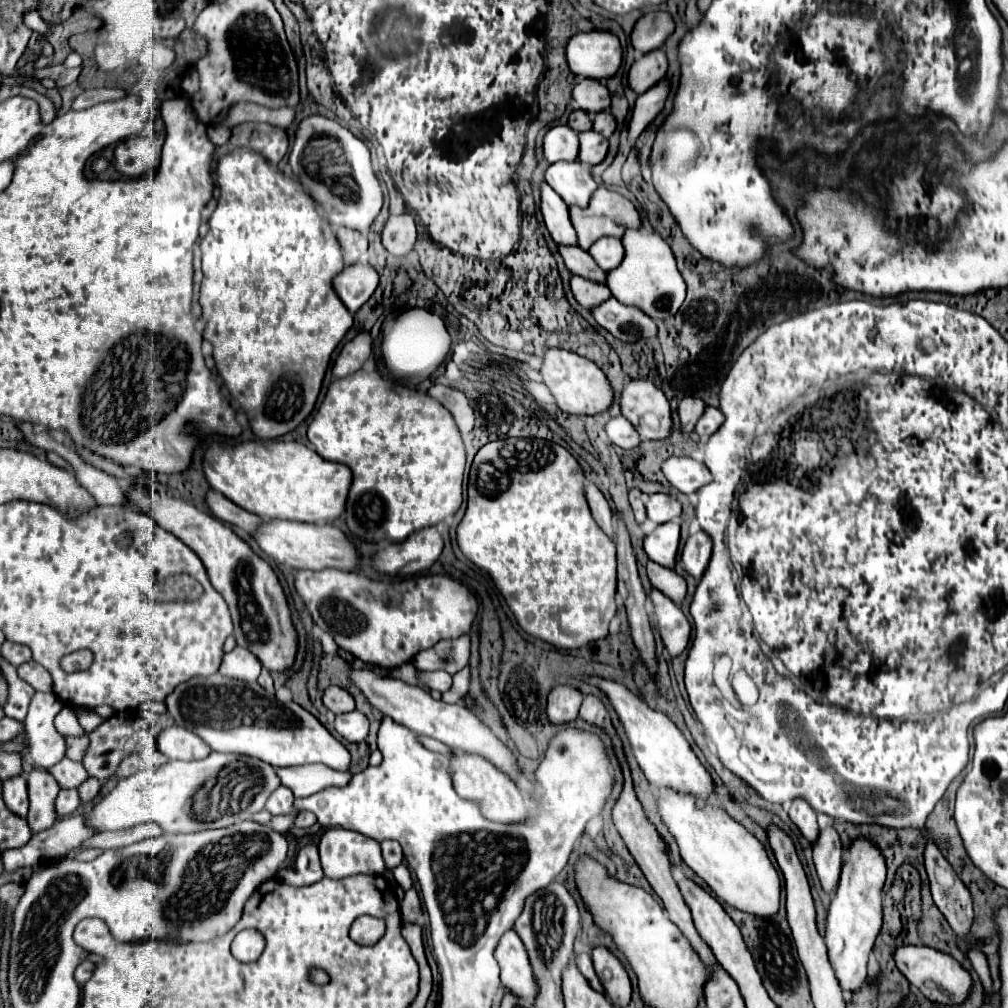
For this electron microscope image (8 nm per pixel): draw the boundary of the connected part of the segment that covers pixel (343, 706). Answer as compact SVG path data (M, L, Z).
M327 687L323 691L323 703L327 709L331 709L335 715L349 713L355 709L355 699L347 689L341 687Z

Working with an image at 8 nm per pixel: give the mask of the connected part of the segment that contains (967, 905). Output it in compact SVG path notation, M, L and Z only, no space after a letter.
M935 845L927 847L925 869L929 875L935 905L943 911L955 935L959 939L967 939L973 925L973 903L969 889L963 885L959 875Z

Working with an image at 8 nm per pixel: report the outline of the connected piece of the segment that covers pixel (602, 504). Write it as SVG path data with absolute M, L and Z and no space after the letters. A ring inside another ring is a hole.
M591 481L585 483L585 497L587 497L587 503L591 507L595 523L603 529L605 535L611 537L613 535L613 513L611 513L607 499L603 497L603 493Z

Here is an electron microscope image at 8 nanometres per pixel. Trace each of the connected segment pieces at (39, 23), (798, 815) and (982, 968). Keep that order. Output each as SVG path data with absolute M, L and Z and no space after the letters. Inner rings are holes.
M29 9L29 11L23 15L23 23L25 23L29 29L37 31L37 33L47 33L47 23L39 17L37 9Z
M795 799L795 801L791 803L789 817L793 819L793 823L801 829L801 833L803 833L809 841L815 841L815 839L817 839L817 835L819 835L817 817L815 817L815 811L809 807L809 803L805 803L805 799Z
M973 947L973 949L967 951L967 957L969 957L973 969L977 971L977 975L981 977L981 983L983 983L985 991L993 997L993 995L995 995L995 991L993 991L993 979L991 979L991 973L989 973L989 965L987 965L985 955L983 955L977 947Z

